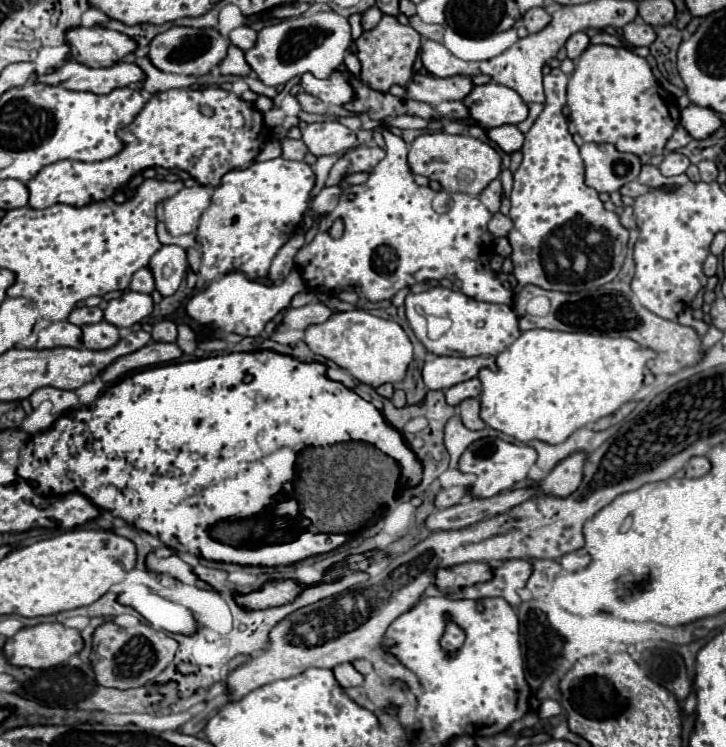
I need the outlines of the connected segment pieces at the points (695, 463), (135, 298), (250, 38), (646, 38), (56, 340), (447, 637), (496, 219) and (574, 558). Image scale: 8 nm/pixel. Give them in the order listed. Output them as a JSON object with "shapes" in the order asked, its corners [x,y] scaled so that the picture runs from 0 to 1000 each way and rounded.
{"shapes":[[[[953,612],[945,622],[945,639],[967,639],[978,631],[978,617],[972,612]]],[[[171,390],[168,398],[149,403],[149,411],[143,414],[143,427],[154,432],[157,438],[182,438],[185,432],[196,430],[209,419],[209,398],[201,392],[187,390]]],[[[328,36],[328,39],[320,39],[320,41],[317,41],[314,52],[317,52],[320,60],[331,63],[333,68],[339,68],[339,66],[344,66],[344,63],[350,60],[350,55],[353,55],[353,41],[344,39],[344,36]]],[[[871,28],[871,31],[865,31],[860,39],[860,50],[871,58],[871,60],[895,60],[901,52],[904,52],[904,44],[901,44],[901,39],[895,36],[895,33],[890,33],[890,31],[876,31],[876,28]]],[[[77,430],[69,432],[52,448],[52,467],[72,467],[72,465],[113,465],[113,440],[96,430]]],[[[625,834],[614,837],[614,847],[609,853],[609,866],[623,874],[625,869],[634,869],[636,866],[636,858],[639,858],[636,842],[631,842],[631,837],[625,837]]],[[[680,285],[675,299],[672,299],[672,309],[680,315],[680,317],[697,317],[700,309],[705,307],[705,296],[700,288],[691,288],[691,285]]],[[[796,735],[796,738],[788,738],[782,743],[777,743],[771,748],[771,756],[780,762],[780,764],[796,764],[802,759],[807,759],[813,754],[813,743],[804,738],[804,735]]]]}

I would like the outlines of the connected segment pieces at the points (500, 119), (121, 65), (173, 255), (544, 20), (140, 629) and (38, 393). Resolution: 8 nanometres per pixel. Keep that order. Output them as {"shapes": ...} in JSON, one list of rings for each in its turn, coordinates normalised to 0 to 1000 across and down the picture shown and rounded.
{"shapes":[[[[680,108],[656,114],[636,135],[653,162],[667,170],[686,170],[694,165],[716,165],[727,157],[725,138],[702,116]]],[[[91,82],[72,98],[50,100],[50,108],[63,114],[80,114],[99,122],[124,122],[135,127],[152,124],[157,116],[176,116],[179,111],[193,111],[198,98],[185,84],[163,82],[152,90],[127,92],[105,82]]],[[[223,328],[207,347],[207,363],[223,398],[240,395],[256,368],[256,336],[245,328]]],[[[736,9],[719,20],[719,28],[730,44],[741,44],[758,31],[758,20],[747,9]]],[[[149,831],[138,837],[127,855],[127,893],[132,901],[132,912],[143,920],[163,920],[163,922],[179,922],[190,917],[201,917],[209,912],[218,901],[226,898],[226,893],[240,882],[245,861],[237,853],[229,853],[226,847],[207,842],[201,834],[190,834],[185,839],[163,839],[160,834]]],[[[55,518],[41,529],[41,539],[47,548],[52,548],[58,537],[72,539],[72,553],[83,553],[107,542],[107,531],[102,523],[85,523],[77,518]]]]}

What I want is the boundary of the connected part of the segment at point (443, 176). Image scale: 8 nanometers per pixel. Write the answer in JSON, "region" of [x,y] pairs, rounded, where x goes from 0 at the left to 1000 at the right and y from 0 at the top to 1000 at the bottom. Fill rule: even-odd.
{"region":[[[584,178],[567,194],[562,205],[565,229],[603,242],[614,256],[634,256],[658,261],[678,240],[689,234],[689,207],[667,189],[647,181],[617,181],[617,178]]]}

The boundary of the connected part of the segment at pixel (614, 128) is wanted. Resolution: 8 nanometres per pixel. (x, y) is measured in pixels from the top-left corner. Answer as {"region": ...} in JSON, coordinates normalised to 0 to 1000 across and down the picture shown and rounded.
{"region":[[[810,60],[807,68],[796,76],[793,92],[782,106],[780,141],[785,146],[785,159],[804,189],[843,191],[851,202],[865,202],[873,207],[912,207],[920,186],[926,183],[937,162],[937,146],[931,135],[906,114],[893,82],[865,68],[862,63],[843,60]]]}

